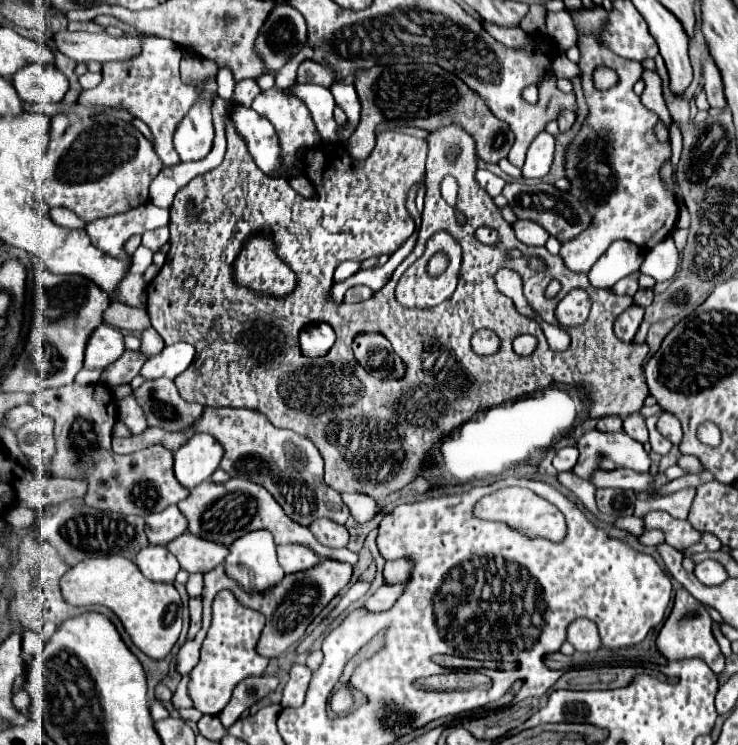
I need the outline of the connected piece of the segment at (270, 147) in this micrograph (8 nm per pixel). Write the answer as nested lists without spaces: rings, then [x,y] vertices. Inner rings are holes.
[[[233,107],[231,119],[233,119],[235,131],[245,141],[255,163],[265,173],[271,173],[273,169],[277,169],[279,145],[277,145],[277,135],[273,125],[261,115],[257,115],[253,109],[241,109],[241,107]]]

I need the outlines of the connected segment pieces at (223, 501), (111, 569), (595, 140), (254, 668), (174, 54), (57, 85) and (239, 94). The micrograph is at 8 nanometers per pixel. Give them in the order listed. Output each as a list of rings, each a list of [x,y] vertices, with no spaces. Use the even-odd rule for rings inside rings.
[[[229,479],[227,483],[221,483],[221,485],[213,483],[213,481],[205,481],[205,483],[197,485],[187,499],[177,503],[177,507],[187,517],[191,533],[195,533],[195,535],[199,535],[203,539],[209,539],[209,541],[223,543],[223,545],[231,545],[235,539],[243,537],[249,531],[267,529],[267,531],[273,533],[277,545],[283,545],[283,543],[309,545],[315,553],[319,553],[319,557],[347,561],[351,565],[359,557],[357,553],[351,553],[345,547],[329,549],[329,547],[321,545],[307,527],[295,523],[291,517],[287,517],[283,513],[281,505],[271,497],[271,493],[263,485],[257,485],[257,483],[249,481],[249,479]]]
[[[95,555],[89,561],[81,561],[63,575],[61,591],[71,605],[109,607],[121,619],[131,641],[153,659],[163,659],[179,639],[183,605],[177,589],[169,583],[149,581],[131,559],[121,555]]]
[[[599,5],[595,9],[573,11],[571,17],[579,33],[579,69],[583,93],[589,105],[589,117],[583,121],[579,133],[565,149],[565,177],[573,185],[573,197],[577,197],[587,209],[591,225],[561,245],[559,255],[565,265],[569,265],[569,269],[587,273],[591,265],[617,239],[627,239],[645,249],[651,249],[659,241],[667,239],[669,233],[675,229],[679,207],[673,191],[665,187],[665,181],[661,177],[663,163],[671,159],[671,143],[657,141],[657,137],[653,135],[657,115],[645,109],[639,97],[633,93],[633,85],[635,81],[639,81],[643,71],[641,63],[619,57],[601,42],[601,30],[605,29],[607,23],[605,7]],[[599,65],[611,67],[619,73],[617,87],[611,87],[607,91],[597,91],[593,87],[593,71]]]
[[[227,589],[217,593],[213,601],[213,623],[201,647],[201,659],[189,673],[189,697],[193,707],[207,715],[218,715],[231,699],[233,689],[247,677],[261,677],[269,659],[257,653],[257,641],[265,627],[265,615],[261,611],[241,605]]]
[[[147,37],[145,49],[139,57],[129,61],[103,63],[103,81],[93,91],[83,91],[79,103],[83,105],[121,105],[129,109],[137,119],[145,121],[155,135],[155,151],[163,165],[179,165],[179,153],[173,147],[173,135],[179,121],[189,113],[189,109],[201,97],[195,87],[183,85],[179,79],[177,57],[181,57],[179,45],[161,37]]]
[[[25,65],[13,75],[15,89],[23,101],[29,103],[59,103],[67,89],[67,77],[55,69],[55,65]]]
[[[243,79],[243,81],[237,81],[235,85],[235,91],[233,91],[233,99],[237,105],[241,107],[251,107],[253,99],[261,93],[259,85],[255,83],[255,79]]]

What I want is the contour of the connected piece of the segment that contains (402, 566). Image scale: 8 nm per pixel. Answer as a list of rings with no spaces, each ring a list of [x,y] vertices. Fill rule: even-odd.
[[[395,559],[395,561],[387,561],[385,563],[385,571],[383,571],[383,577],[385,577],[385,583],[403,583],[409,579],[411,575],[411,569],[413,569],[413,561],[409,559]]]

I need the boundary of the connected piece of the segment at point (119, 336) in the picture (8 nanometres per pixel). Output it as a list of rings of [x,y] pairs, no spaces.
[[[99,325],[89,337],[89,345],[85,349],[85,367],[87,369],[105,369],[115,363],[125,351],[123,333],[111,325]]]

